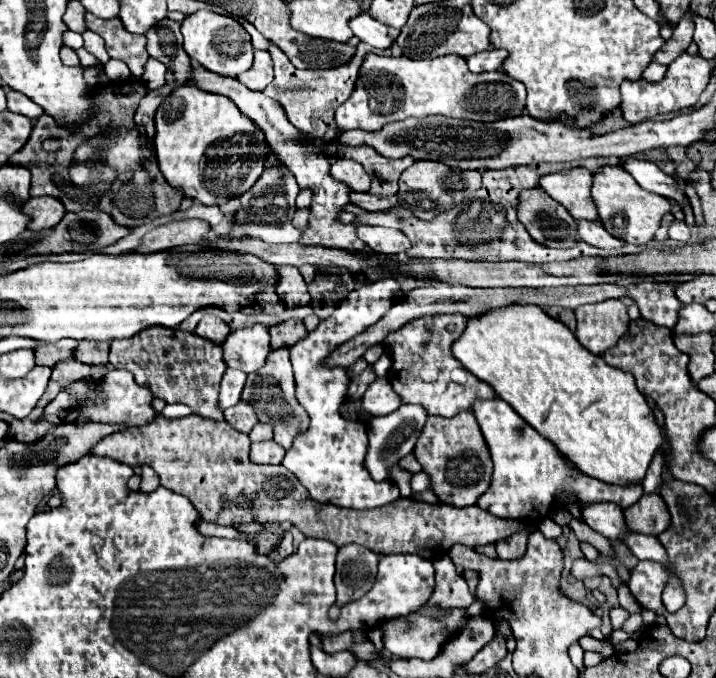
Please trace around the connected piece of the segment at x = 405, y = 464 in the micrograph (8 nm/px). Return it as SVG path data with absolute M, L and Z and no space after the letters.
M407 454L405 458L401 458L399 460L399 466L401 466L401 470L407 470L409 474L421 472L421 466L419 466L419 462L417 462L417 458L413 454Z

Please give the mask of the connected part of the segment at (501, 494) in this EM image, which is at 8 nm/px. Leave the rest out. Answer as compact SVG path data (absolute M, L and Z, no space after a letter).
M501 398L493 400L475 400L469 408L483 432L493 462L493 478L487 492L479 498L479 506L497 518L513 520L535 520L539 514L549 516L551 506L555 504L559 488L571 488L579 502L615 502L621 508L627 508L639 500L643 494L641 486L611 486L589 478L569 466L569 462L557 452L557 448L543 438L535 428L531 428L507 402Z

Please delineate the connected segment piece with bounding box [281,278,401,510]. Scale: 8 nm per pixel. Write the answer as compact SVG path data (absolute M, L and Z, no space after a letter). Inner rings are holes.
M383 278L377 282L361 284L349 292L347 300L339 302L333 314L327 320L321 320L319 326L307 334L301 342L291 348L291 362L295 372L297 402L307 410L311 424L309 428L295 438L293 446L285 452L283 466L293 472L299 482L307 488L309 496L317 502L333 502L337 506L347 506L358 510L367 510L390 504L400 498L399 488L391 480L373 482L365 470L363 458L367 452L367 430L365 422L345 420L339 414L339 402L345 402L349 388L349 378L345 368L327 368L323 358L329 356L337 346L365 332L375 324L393 304L393 292L399 292L399 282L393 278Z

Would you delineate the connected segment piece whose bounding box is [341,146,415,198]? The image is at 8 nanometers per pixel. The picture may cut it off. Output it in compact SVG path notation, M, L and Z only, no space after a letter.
M345 146L345 148L341 148L341 156L353 158L363 164L365 172L369 176L373 176L375 182L379 184L379 188L371 188L369 194L379 196L379 198L395 195L398 192L401 173L415 162L410 156L396 160L383 158L369 146L359 146L359 148Z

